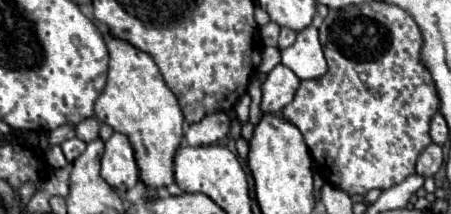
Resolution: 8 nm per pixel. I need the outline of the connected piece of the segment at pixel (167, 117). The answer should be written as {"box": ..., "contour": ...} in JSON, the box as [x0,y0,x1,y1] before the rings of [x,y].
{"box":[94,32,184,190],"contour":[[[104,32],[104,40],[110,52],[110,70],[106,88],[94,104],[94,116],[130,138],[136,150],[140,180],[150,190],[158,190],[174,182],[174,156],[184,140],[184,114],[176,96],[164,84],[152,56],[110,32]]]}

